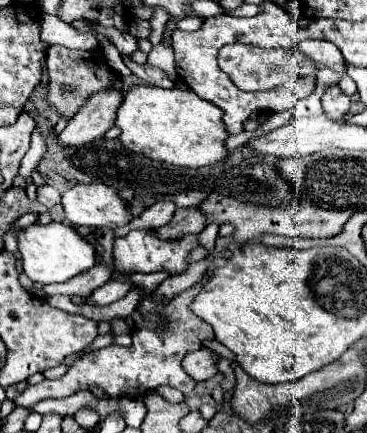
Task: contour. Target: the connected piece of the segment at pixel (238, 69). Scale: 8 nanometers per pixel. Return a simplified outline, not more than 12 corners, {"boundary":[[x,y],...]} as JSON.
{"boundary":[[225,45],[219,67],[241,91],[315,73],[299,49]]}

